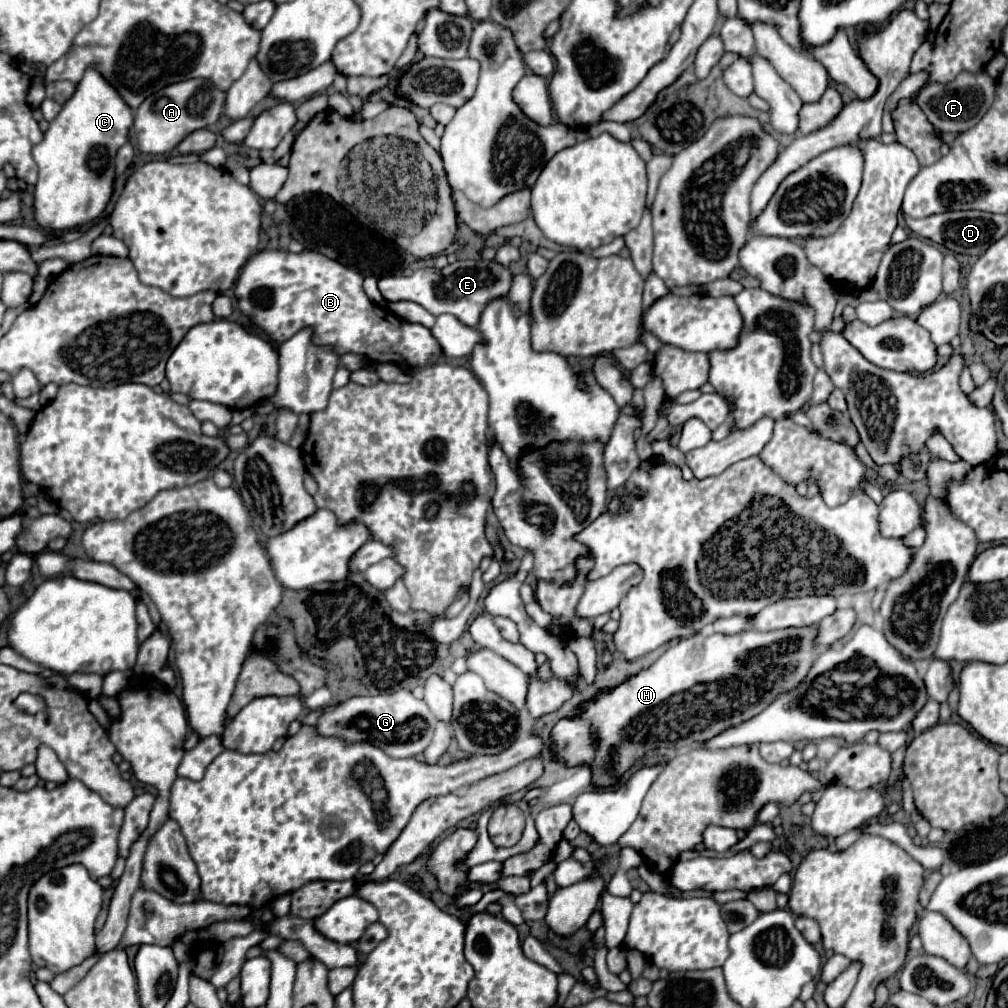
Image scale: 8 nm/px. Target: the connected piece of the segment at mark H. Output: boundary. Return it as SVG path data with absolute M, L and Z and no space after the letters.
M806 626L806 628L784 628L784 630L774 630L774 632L758 632L758 630L744 630L738 634L712 634L712 636L702 636L702 634L694 634L690 638L680 640L678 644L670 646L650 668L640 670L638 674L628 676L624 682L620 682L614 688L606 688L600 690L596 698L586 700L578 706L578 714L572 716L564 716L558 720L558 724L552 728L552 756L556 762L564 762L568 768L570 766L590 766L592 768L592 786L596 788L612 788L620 782L622 774L628 772L642 754L652 754L658 748L682 748L688 746L692 742L706 742L718 734L722 734L728 728L734 728L754 716L758 716L768 704L772 704L780 694L790 692L794 688L800 686L800 682L806 678L808 670L812 668L812 664L816 662L816 646L814 646L814 638L818 636L818 628L816 626Z

